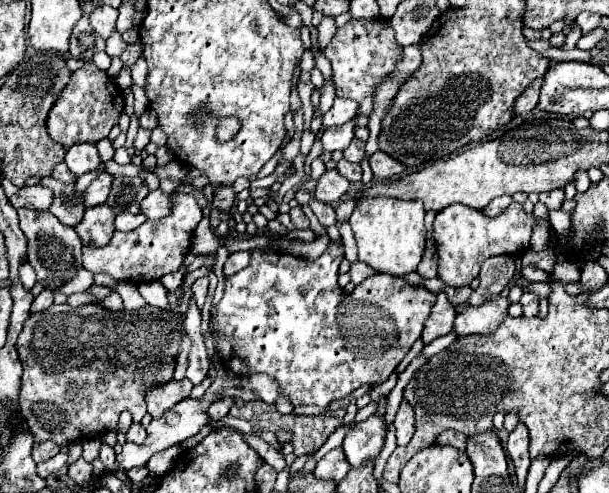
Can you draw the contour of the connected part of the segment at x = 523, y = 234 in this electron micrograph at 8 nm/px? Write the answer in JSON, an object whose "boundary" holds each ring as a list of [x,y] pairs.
{"boundary":[[[512,203],[502,217],[490,219],[476,209],[466,209],[464,205],[450,205],[436,215],[434,239],[438,245],[440,265],[438,277],[452,287],[470,285],[470,281],[480,273],[482,263],[492,255],[514,255],[530,247],[530,235],[534,229],[534,215],[524,213],[520,203]]]}

